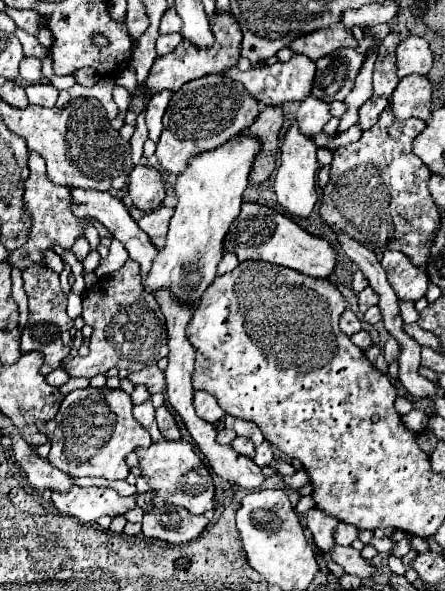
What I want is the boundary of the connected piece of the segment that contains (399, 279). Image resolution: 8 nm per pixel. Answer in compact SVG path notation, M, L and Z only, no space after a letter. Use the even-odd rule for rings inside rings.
M385 251L381 267L387 271L387 279L399 299L417 301L425 297L429 285L425 267L415 267L401 251Z

